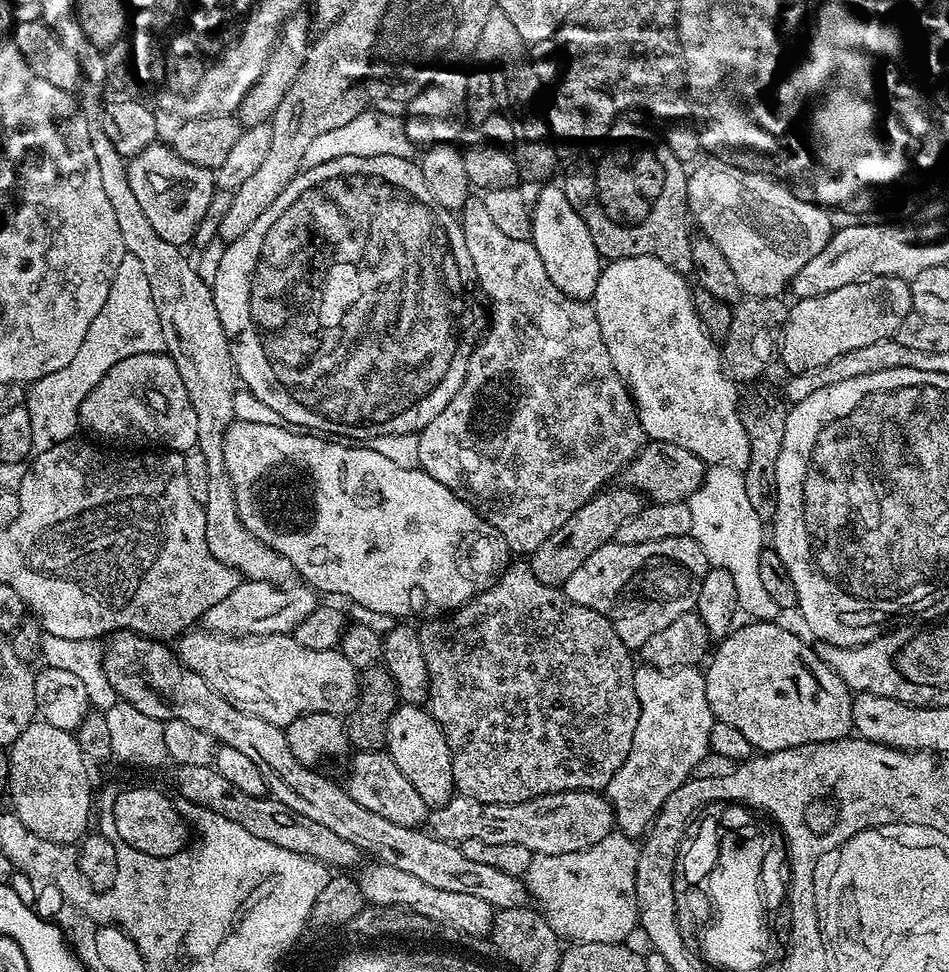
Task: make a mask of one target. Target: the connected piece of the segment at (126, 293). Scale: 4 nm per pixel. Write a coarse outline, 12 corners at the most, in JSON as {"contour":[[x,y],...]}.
{"contour":[[126,254],[78,354],[33,380],[33,449],[73,439],[82,402],[122,358],[164,352],[138,258]]}

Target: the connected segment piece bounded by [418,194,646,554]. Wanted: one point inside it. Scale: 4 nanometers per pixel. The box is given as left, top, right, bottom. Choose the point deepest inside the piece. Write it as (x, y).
(542, 420)

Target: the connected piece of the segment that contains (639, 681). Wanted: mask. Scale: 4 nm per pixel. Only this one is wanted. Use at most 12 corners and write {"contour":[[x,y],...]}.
{"contour":[[637,667],[640,707],[606,799],[625,836],[708,755],[704,672]]}

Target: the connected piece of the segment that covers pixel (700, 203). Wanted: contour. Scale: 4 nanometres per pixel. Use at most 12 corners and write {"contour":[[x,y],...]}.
{"contour":[[715,158],[691,223],[745,297],[780,296],[830,242],[829,209]]}

